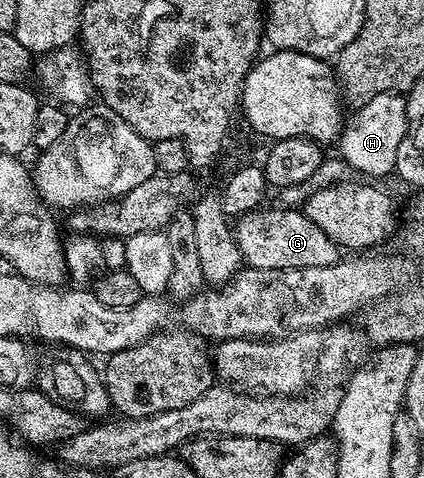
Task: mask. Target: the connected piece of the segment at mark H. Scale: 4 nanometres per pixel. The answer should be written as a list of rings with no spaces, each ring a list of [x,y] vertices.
[[[381,94],[380,96],[372,96],[372,100],[363,102],[361,106],[353,111],[354,115],[349,115],[348,121],[343,125],[341,135],[336,143],[337,149],[340,148],[340,157],[346,162],[351,171],[359,170],[370,180],[380,180],[385,174],[393,175],[395,173],[394,165],[396,164],[396,156],[400,152],[400,140],[404,140],[406,135],[406,100],[400,94]]]

